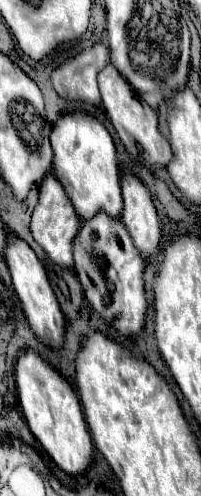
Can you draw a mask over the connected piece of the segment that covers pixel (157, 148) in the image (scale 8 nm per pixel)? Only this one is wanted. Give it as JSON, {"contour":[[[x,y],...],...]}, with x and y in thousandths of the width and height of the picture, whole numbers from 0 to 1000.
{"contour":[[[552,129],[493,145],[483,169],[493,169],[502,198],[512,198],[512,218],[542,234],[602,290],[622,294],[632,310],[711,335],[771,335],[771,331],[831,335],[861,306],[841,302],[841,286],[791,266],[781,226],[761,218],[721,214],[721,206],[701,206],[701,198],[682,198],[682,185],[642,173],[642,165],[622,165],[622,157],[602,157],[602,149]]]}

